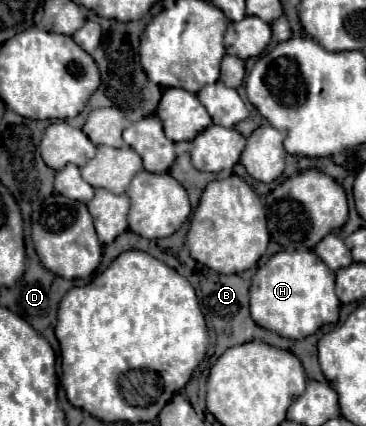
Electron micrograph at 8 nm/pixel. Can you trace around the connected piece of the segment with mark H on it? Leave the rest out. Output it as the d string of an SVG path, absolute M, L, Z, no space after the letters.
M310 249L280 251L268 259L252 277L250 285L250 315L268 331L288 339L304 339L316 333L322 325L338 321L340 301L334 293L334 271Z

